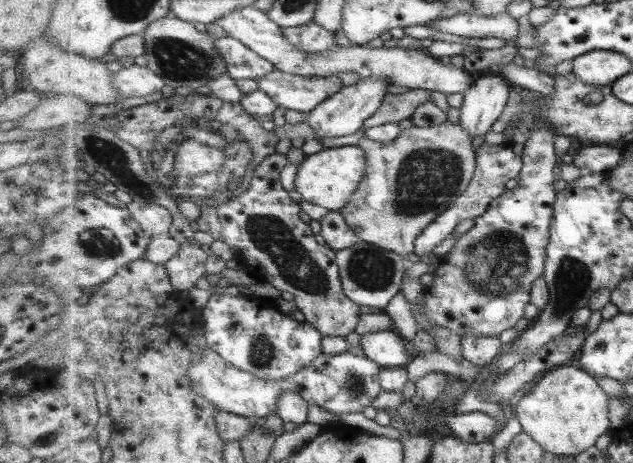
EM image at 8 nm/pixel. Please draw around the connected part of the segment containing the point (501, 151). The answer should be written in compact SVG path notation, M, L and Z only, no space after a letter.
M482 143L477 149L477 169L473 180L469 184L469 188L466 192L448 209L445 213L442 213L434 222L431 222L417 238L415 244L415 254L419 257L422 255L432 256L432 250L442 242L446 240L448 236L452 236L452 232L456 230L456 226L462 222L462 220L477 219L481 217L498 197L504 194L506 189L506 182L508 180L514 180L521 176L523 169L523 155L516 154L512 150L512 146L500 145L488 145Z

